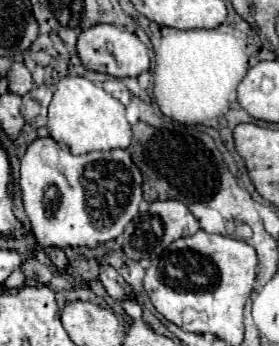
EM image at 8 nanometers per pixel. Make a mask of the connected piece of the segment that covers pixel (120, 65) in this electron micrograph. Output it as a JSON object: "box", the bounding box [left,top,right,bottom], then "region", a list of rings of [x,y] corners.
{"box":[78,24,150,78],"region":[[[98,24],[84,30],[78,40],[78,54],[86,68],[96,72],[106,72],[116,78],[140,76],[150,66],[150,54],[148,48],[142,44],[142,40],[134,32],[128,32],[112,24]]]}

